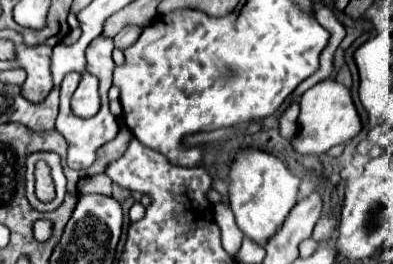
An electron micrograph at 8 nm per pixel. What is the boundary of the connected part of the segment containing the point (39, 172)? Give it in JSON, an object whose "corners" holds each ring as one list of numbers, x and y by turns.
{"corners":[[38,161,34,175,36,175,36,197,44,203,52,201,56,195,54,195,54,183,50,177,50,167,44,161]]}

